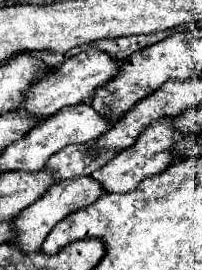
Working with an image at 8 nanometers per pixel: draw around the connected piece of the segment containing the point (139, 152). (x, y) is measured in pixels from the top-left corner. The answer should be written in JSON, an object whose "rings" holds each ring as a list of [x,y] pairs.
{"rings":[[[173,118],[157,120],[155,124],[145,128],[145,132],[137,138],[137,142],[131,148],[123,150],[119,156],[115,156],[115,160],[111,160],[111,164],[105,164],[103,168],[95,170],[93,178],[103,184],[105,192],[131,192],[137,188],[137,184],[141,180],[161,174],[175,162],[175,152],[171,152],[171,148],[175,148],[175,142],[183,136],[185,136],[185,132],[179,132],[173,128]]]}

